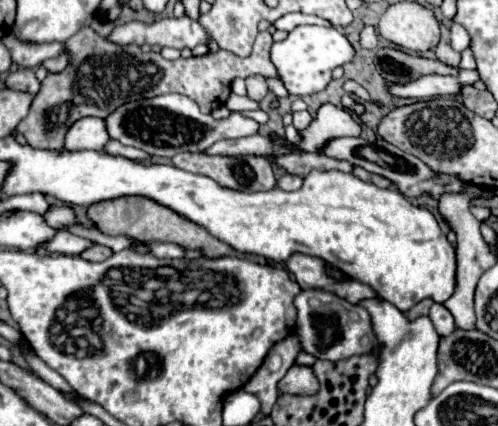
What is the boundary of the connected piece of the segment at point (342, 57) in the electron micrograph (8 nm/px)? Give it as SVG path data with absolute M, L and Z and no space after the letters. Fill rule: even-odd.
M296 26L284 40L274 42L270 48L270 60L278 72L278 78L284 82L286 90L294 96L306 96L322 92L332 80L332 70L350 62L354 48L348 38L336 28L324 26Z

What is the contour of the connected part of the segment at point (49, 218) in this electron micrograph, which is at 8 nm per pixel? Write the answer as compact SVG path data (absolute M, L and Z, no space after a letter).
M52 204L46 214L42 214L44 222L54 230L68 230L72 224L80 224L76 218L76 212L68 204Z

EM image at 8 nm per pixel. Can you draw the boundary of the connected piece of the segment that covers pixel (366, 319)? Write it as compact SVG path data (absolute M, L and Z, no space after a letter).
M304 290L296 296L298 322L296 334L300 336L302 350L318 356L320 360L344 360L354 354L370 352L374 346L372 318L362 306L348 304L336 294L324 290Z

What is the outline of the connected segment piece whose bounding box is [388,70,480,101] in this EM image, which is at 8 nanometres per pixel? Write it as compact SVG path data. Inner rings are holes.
M460 70L458 76L422 76L420 80L414 80L412 84L388 84L390 94L400 96L400 98L413 98L419 100L429 100L438 96L450 96L450 94L460 94L464 86L472 86L478 82L480 76L476 70Z

